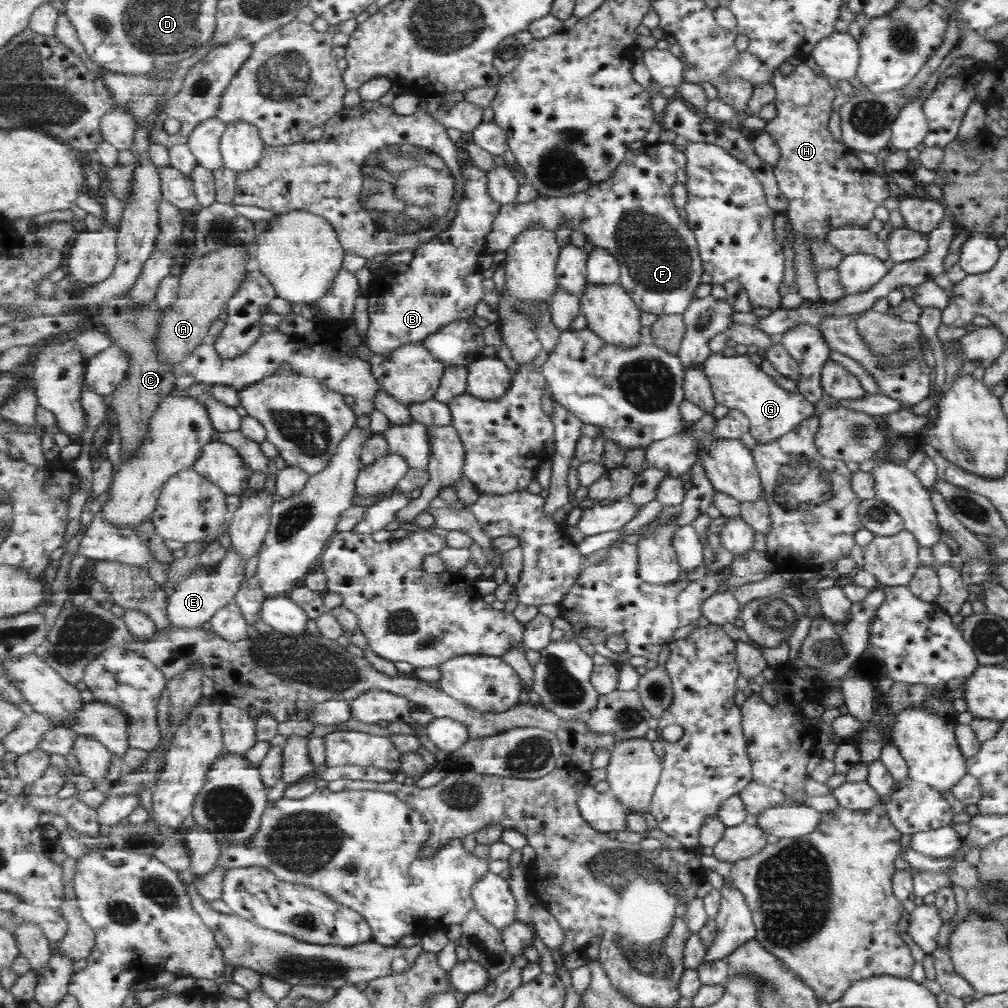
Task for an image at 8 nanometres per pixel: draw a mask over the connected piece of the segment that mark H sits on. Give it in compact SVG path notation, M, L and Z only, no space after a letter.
M803 61L793 65L787 75L783 75L779 68L775 69L770 85L774 88L772 103L777 114L774 119L766 121L763 130L773 139L780 152L778 164L772 167L772 173L778 190L787 199L788 207L784 215L787 217L788 230L827 242L826 232L837 227L857 225L865 229L865 224L873 218L873 209L881 206L881 202L893 194L893 188L879 170L865 169L853 151L835 141L827 130L831 102L837 90L827 83L827 78L817 76Z

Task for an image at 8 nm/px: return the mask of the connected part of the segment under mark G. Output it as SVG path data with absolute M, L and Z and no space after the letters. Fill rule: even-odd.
M712 352L711 356L706 358L703 370L711 382L719 405L729 410L739 410L750 419L750 434L757 444L783 437L785 432L790 433L801 421L812 416L813 407L806 399L801 398L801 394L779 388L764 370L761 370L761 365L755 364L749 355L724 356Z

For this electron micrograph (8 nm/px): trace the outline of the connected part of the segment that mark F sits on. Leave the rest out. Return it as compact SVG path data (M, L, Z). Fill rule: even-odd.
M646 143L639 149L629 150L626 160L619 164L610 178L589 185L583 192L566 197L538 194L529 203L502 205L494 229L487 236L486 252L505 252L531 225L541 225L555 232L561 222L568 221L572 230L582 232L594 248L608 250L615 256L620 264L619 284L631 295L641 311L657 315L683 315L695 299L693 294L701 286L701 276L706 273L695 231L681 218L674 203L673 189L678 185L677 170L685 170L687 163L684 151L677 150L673 143Z

